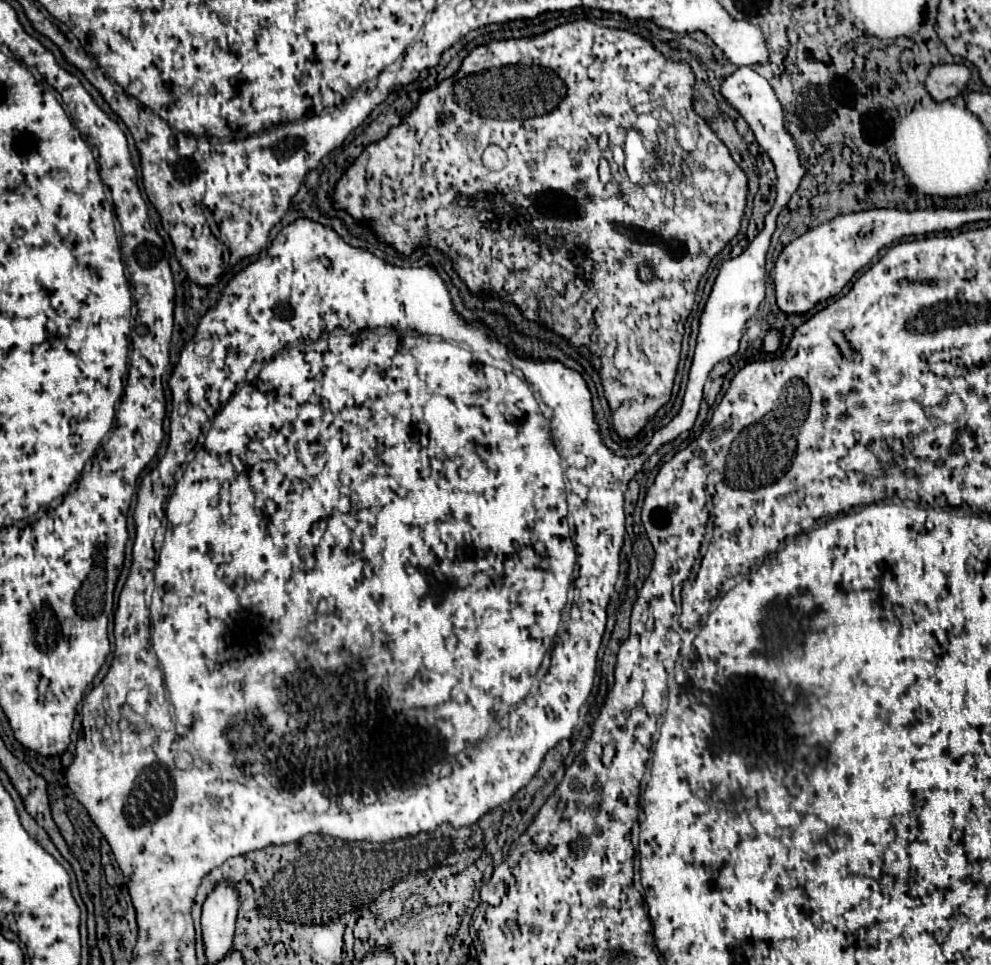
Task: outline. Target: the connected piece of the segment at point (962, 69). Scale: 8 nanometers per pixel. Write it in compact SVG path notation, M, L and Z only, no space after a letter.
M934 65L926 77L926 91L934 101L946 101L958 97L970 79L966 65Z

